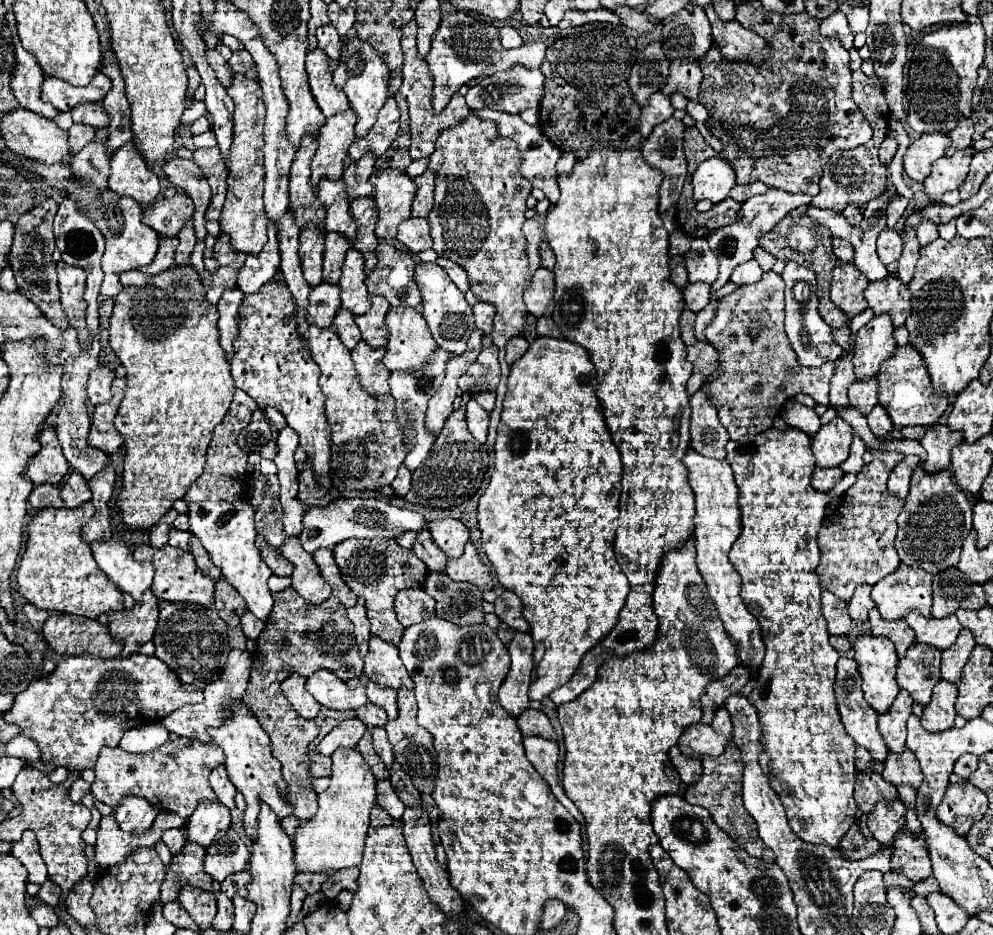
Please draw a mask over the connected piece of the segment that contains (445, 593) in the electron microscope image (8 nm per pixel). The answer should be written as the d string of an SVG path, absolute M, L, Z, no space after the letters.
M430 572L424 590L436 600L436 614L458 626L482 624L482 590L470 582L454 582L444 572Z

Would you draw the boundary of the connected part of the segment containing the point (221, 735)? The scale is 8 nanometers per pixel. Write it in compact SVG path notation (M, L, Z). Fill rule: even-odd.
M238 704L232 712L230 718L220 728L208 730L210 738L224 750L226 754L226 770L232 780L232 784L242 792L246 800L246 810L244 810L244 832L246 836L254 842L258 834L258 814L260 814L260 804L268 804L278 818L292 816L292 804L288 804L286 794L288 794L288 784L282 778L282 764L272 756L270 748L270 738L264 734L264 730L258 726L258 720L252 716L252 712L244 706Z

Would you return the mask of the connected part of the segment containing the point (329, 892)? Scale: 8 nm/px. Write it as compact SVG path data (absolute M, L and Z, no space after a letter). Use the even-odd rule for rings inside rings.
M344 868L334 872L324 884L322 884L322 892L328 898L336 898L342 890L350 890L356 892L358 890L358 868Z

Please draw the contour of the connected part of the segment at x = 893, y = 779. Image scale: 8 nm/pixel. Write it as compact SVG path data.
M904 748L902 754L888 752L882 776L890 784L910 784L914 788L922 784L922 770L916 756L908 748Z

